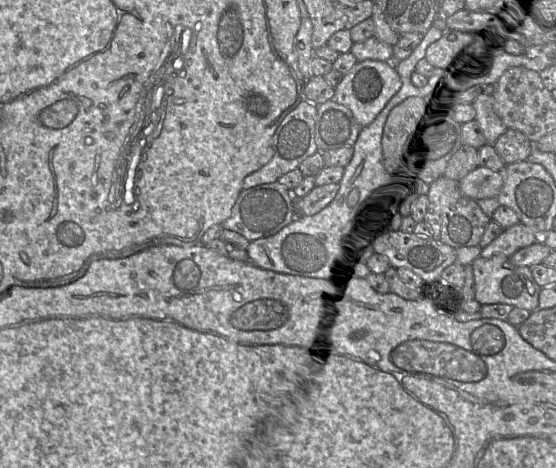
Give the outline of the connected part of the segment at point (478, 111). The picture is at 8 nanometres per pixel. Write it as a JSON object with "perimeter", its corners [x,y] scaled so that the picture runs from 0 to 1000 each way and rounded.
{"perimeter":[[[862,203],[847,216],[851,256],[869,288],[874,308],[885,310],[914,276],[887,235],[881,203]]]}

